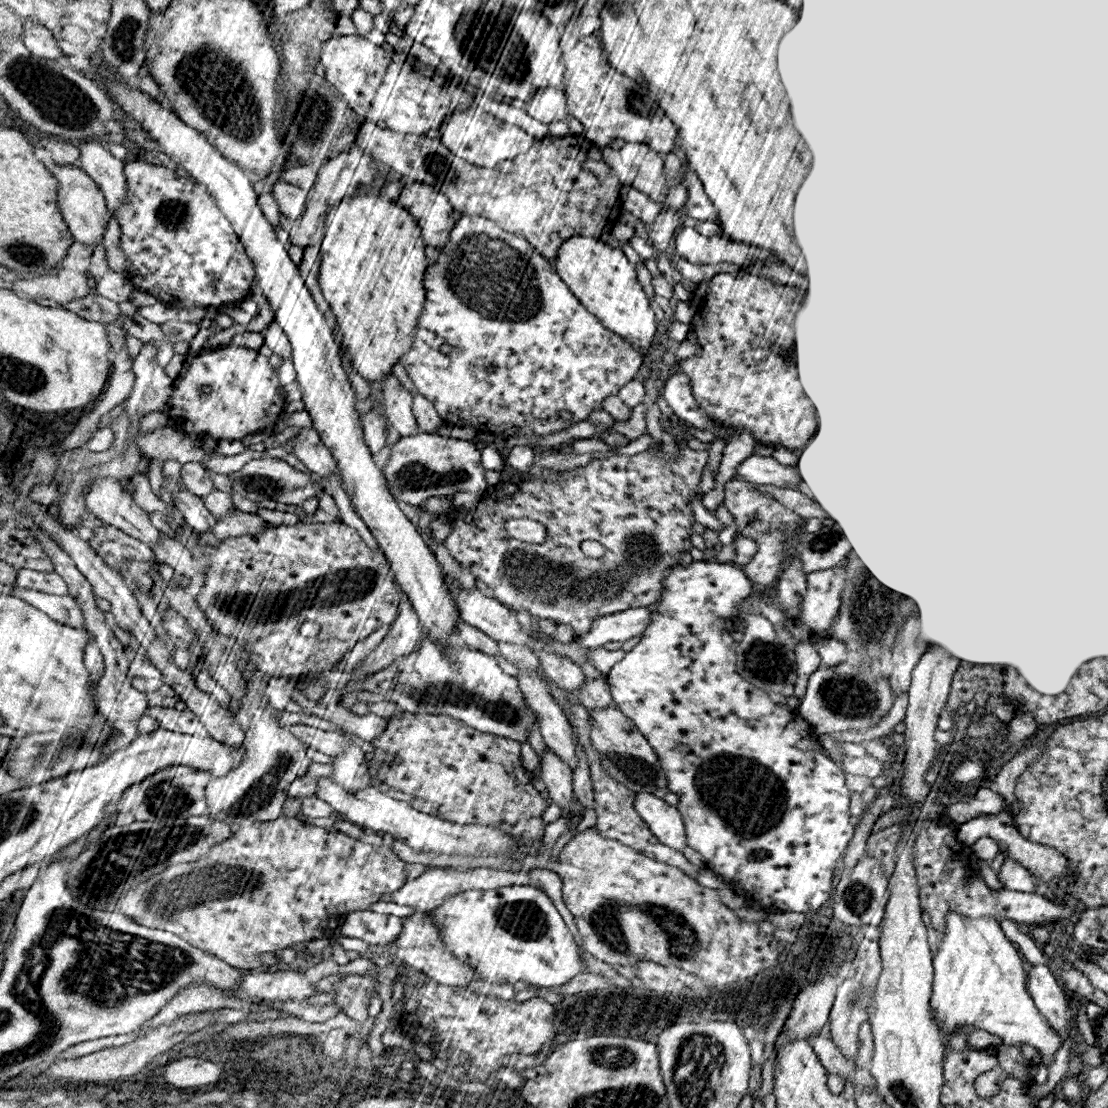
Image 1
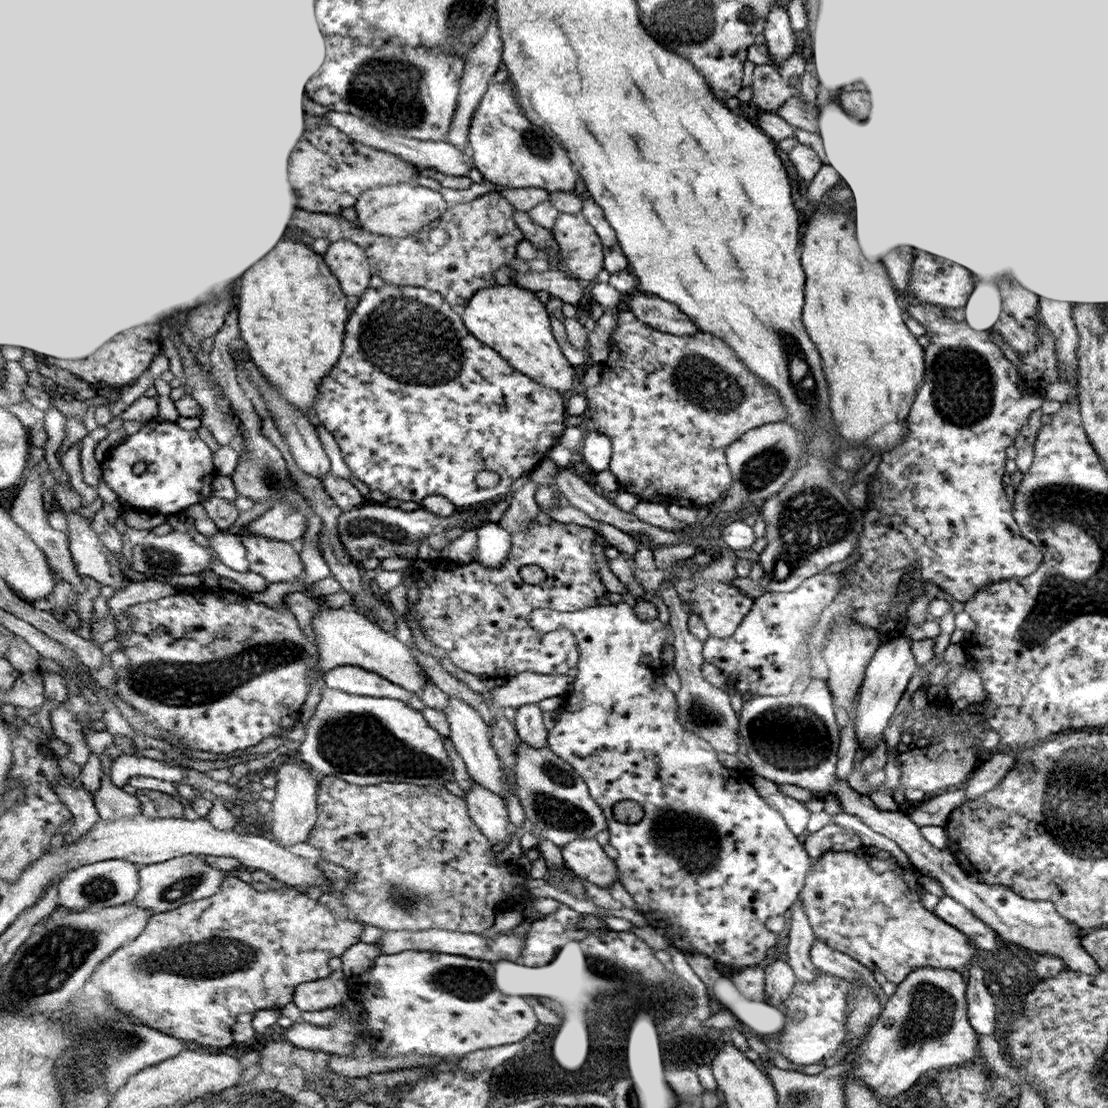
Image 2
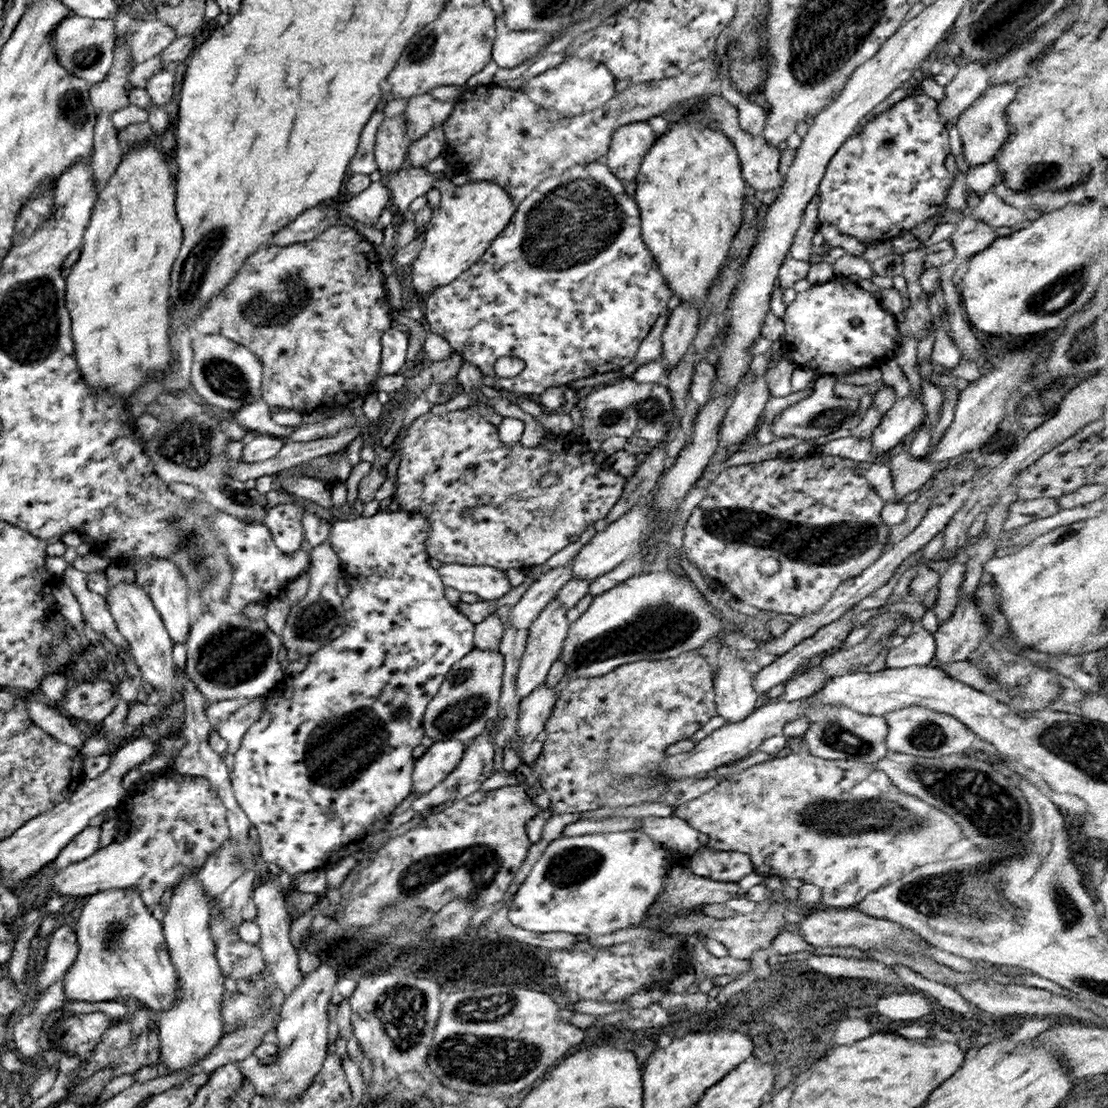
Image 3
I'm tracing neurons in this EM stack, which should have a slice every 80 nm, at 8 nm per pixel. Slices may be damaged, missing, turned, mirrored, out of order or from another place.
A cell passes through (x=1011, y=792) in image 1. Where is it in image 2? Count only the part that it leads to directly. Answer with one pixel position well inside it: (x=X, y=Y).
(x=994, y=771)

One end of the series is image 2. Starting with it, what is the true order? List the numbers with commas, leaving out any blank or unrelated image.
2, 3, 1

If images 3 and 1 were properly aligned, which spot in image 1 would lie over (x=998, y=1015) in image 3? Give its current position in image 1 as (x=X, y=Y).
(x=101, y=1087)

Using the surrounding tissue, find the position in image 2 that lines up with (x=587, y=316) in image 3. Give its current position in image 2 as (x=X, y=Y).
(x=404, y=434)

